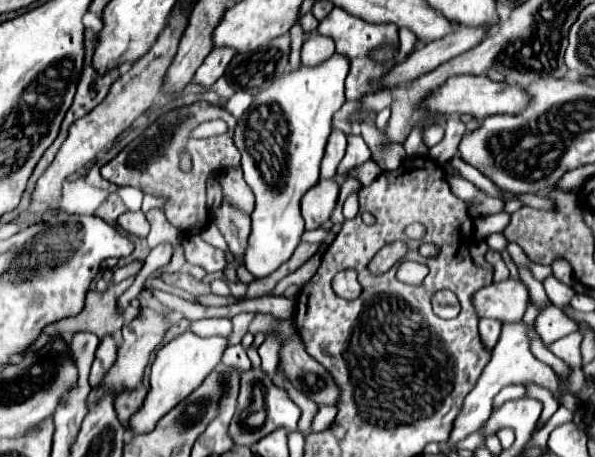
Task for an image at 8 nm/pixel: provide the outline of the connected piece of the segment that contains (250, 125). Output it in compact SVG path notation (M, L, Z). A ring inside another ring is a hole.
M333 52L331 58L317 66L305 66L301 64L297 70L285 72L285 76L279 76L267 90L259 92L255 96L255 102L247 110L247 114L241 116L235 128L235 146L241 152L241 168L245 172L245 182L251 186L255 194L255 210L251 214L253 226L249 236L249 246L245 252L245 266L255 278L269 276L275 272L283 262L287 262L301 242L301 234L305 230L305 222L299 212L299 202L303 194L317 184L319 180L319 168L321 158L325 150L325 142L331 132L331 118L333 114L343 106L345 94L343 94L343 82L349 74L349 62L347 56Z

